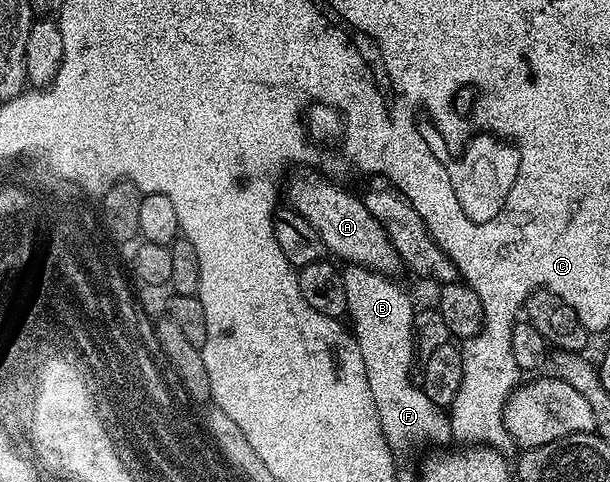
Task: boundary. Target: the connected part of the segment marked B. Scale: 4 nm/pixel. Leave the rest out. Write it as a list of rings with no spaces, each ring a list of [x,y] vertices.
[[[349,265],[343,273],[349,325],[359,342],[376,409],[384,412],[384,408],[388,408],[388,392],[392,392],[396,384],[410,384],[415,380],[410,370],[416,348],[413,328],[416,306],[385,273],[356,265]]]

